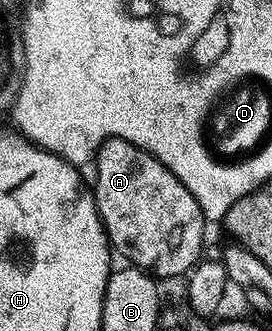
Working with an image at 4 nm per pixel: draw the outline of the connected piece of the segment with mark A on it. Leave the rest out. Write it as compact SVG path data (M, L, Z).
M111 137L93 158L95 165L95 206L107 230L107 240L114 252L128 257L132 266L150 271L156 278L182 277L195 269L203 249L203 208L193 195L151 153L120 137Z

